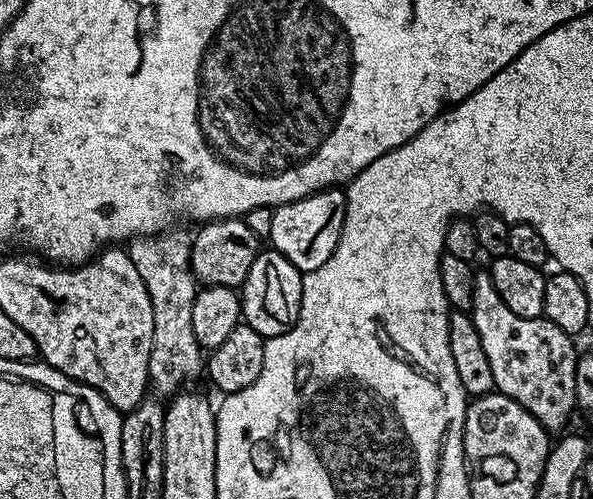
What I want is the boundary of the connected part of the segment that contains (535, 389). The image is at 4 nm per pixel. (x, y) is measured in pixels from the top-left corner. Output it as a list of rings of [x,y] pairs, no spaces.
[[[476,273],[473,280],[473,300],[471,301],[470,315],[473,324],[477,328],[477,336],[481,336],[481,345],[485,348],[485,356],[489,356],[489,364],[493,368],[493,380],[495,381],[495,390],[500,394],[509,396],[513,400],[517,400],[517,404],[521,404],[521,408],[525,408],[534,416],[548,432],[556,432],[571,418],[571,413],[576,413],[577,403],[575,400],[575,360],[577,357],[577,349],[573,343],[572,335],[561,332],[561,328],[557,328],[557,324],[547,321],[546,318],[522,318],[513,312],[509,312],[509,308],[505,308],[505,300],[501,300],[501,296],[497,296],[497,288],[493,288],[493,280],[490,273]]]

